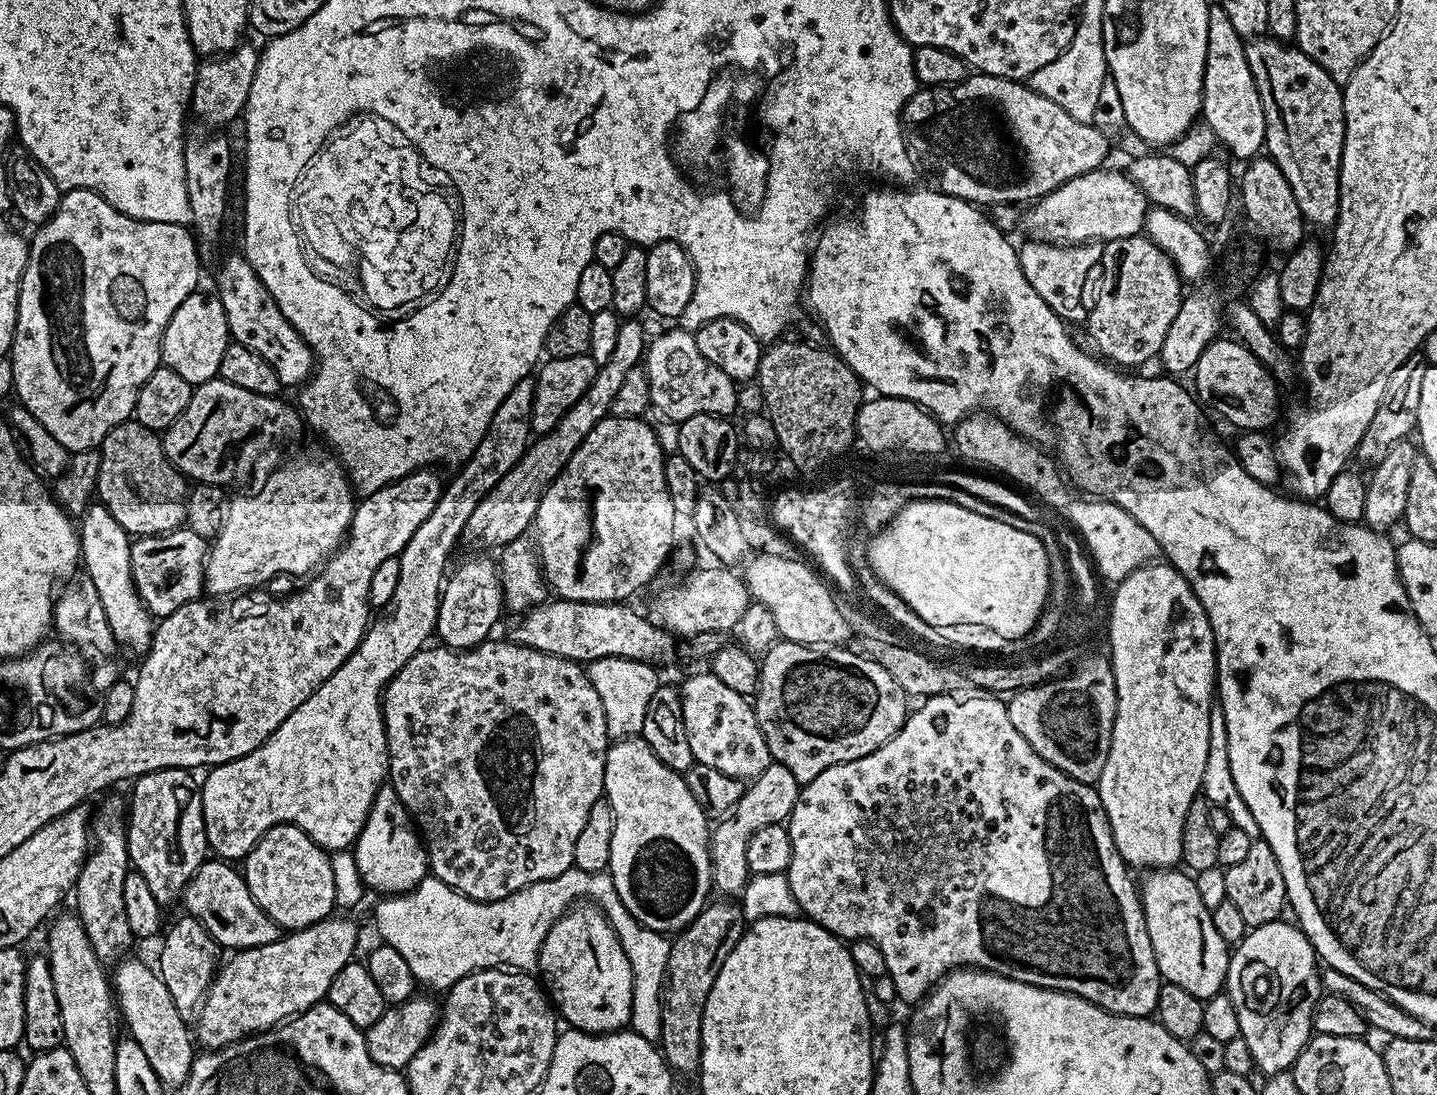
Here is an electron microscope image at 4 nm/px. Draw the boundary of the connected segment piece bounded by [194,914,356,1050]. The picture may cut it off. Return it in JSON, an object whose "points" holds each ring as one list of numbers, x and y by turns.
{"points":[[333,914,326,920,319,920,311,928,293,931,266,946,237,951,233,955,236,957,213,975,212,985,198,1009,197,1024,194,1024,195,1039,199,1043,201,1040,203,1047,208,1050,224,1048,257,1032,266,1032,321,1003,327,997,330,982,334,982,334,974,338,974,342,966,353,963,355,957,352,955,356,952,356,924,352,920,343,920,339,915]]}

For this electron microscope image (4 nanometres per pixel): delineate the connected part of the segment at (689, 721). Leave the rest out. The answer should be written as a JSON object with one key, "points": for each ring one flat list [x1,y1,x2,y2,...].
{"points":[[711,670,690,677,679,685,679,690,686,734,697,764,714,766,714,770,722,770,722,774,748,782,773,763,749,697,730,690,730,686,725,686]]}

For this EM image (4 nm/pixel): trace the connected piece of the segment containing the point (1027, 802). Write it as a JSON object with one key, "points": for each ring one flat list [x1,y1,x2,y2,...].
{"points":[[955,694,927,697,921,703,924,705,917,712,915,709,908,719,904,721,904,724,900,727,900,733,894,738,890,738,882,746,878,746,878,750,874,750,862,758,854,758,850,762,842,762,838,766,830,766,826,770,822,770,822,774,818,774,818,778,814,778,808,784,801,787,797,795,797,801,794,802,792,813,790,813,786,821,786,827,790,834,790,850,792,851,786,875,789,880,790,892,793,894,793,898,796,899,797,909,807,919,812,920,816,924,821,924,827,932,833,932,835,936,839,936,845,942,854,940,874,942,878,946,878,950,882,950,882,958,886,958,888,975,891,976,892,981,896,984,897,997,901,1001,905,1000,909,1006,919,1004,949,972,965,966,971,966,983,968,990,972,997,972,999,976,1008,976,1012,980,1033,984,1039,988,1053,988,1059,992,1069,992,1075,996,1081,996,1090,1001,1090,1003,1097,1004,1099,1008,1112,1012,1115,1016,1151,1017,1158,1006,1158,994,1160,993,1162,977,1158,970,1158,962,1154,958,1154,946,1150,946,1150,934,1146,930,1146,918,1144,917,1141,893,1138,891,1137,885,1136,888,1132,885,1131,874,1133,875,1133,873,1130,871,1129,865,1125,864,1123,858,1118,854,1112,827,1106,818,1106,810,1100,801,1099,791,1093,785,1083,784,1074,778,1070,778,1062,770,1058,770,1050,762,1042,759,1034,750,1034,746,1030,746,1030,742,1026,742,1026,738,1022,738,1022,734,1018,734,1018,730,1014,730,1014,722,1010,722,1007,703,1000,701,996,694,972,695]]}

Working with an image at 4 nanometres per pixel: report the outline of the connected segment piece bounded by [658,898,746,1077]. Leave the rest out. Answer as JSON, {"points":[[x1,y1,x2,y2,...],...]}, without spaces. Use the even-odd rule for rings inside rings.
{"points":[[718,898,704,905,704,908,681,932,671,937,670,954,666,958,664,984,661,986,661,1036,658,1041,662,1055,673,1073,695,1077,700,1071,700,1048,702,1046,702,1014,706,1010,706,998,714,990,714,978,722,970,722,962,730,958,734,946,744,937,746,921,741,905,732,898]]}

